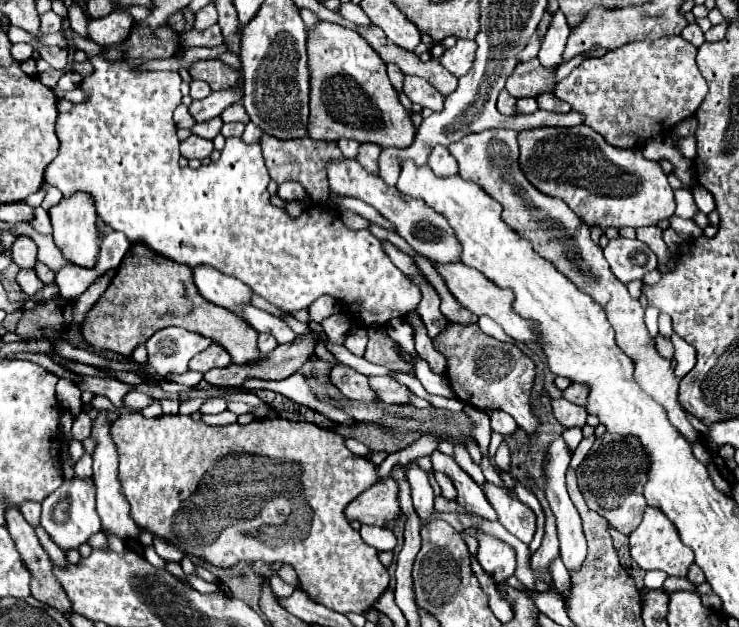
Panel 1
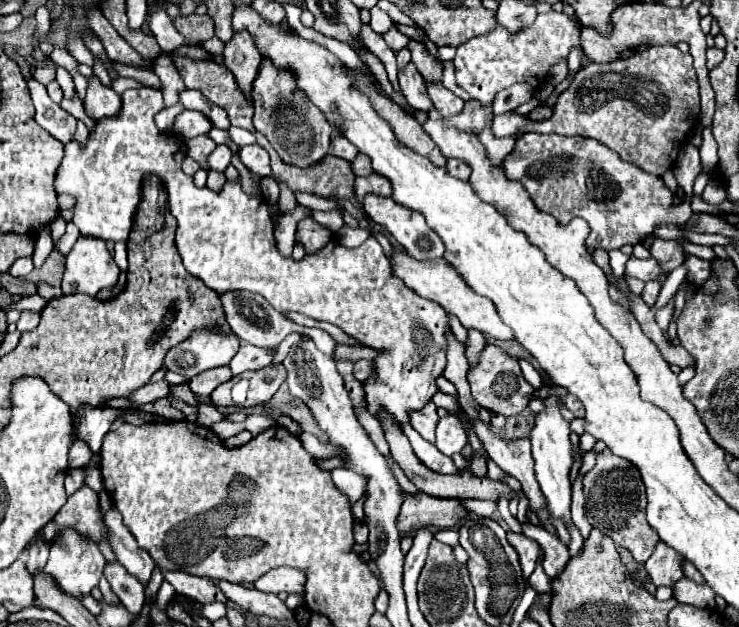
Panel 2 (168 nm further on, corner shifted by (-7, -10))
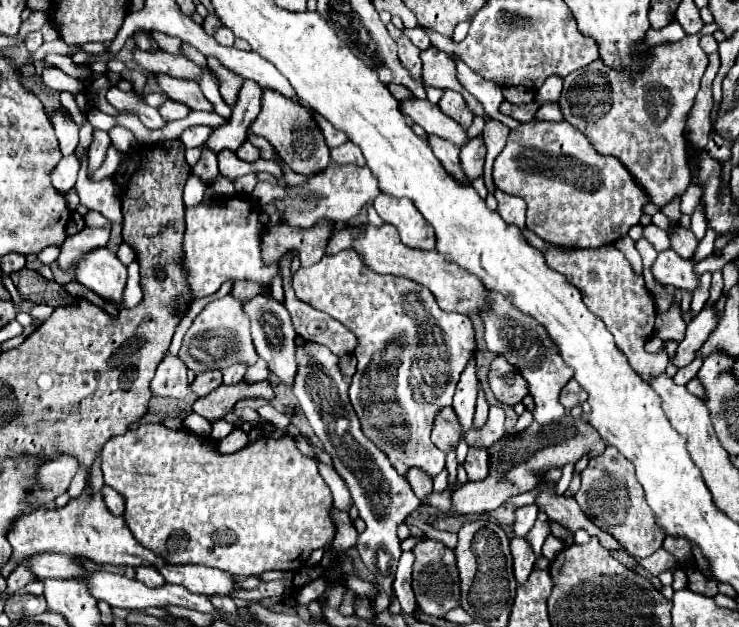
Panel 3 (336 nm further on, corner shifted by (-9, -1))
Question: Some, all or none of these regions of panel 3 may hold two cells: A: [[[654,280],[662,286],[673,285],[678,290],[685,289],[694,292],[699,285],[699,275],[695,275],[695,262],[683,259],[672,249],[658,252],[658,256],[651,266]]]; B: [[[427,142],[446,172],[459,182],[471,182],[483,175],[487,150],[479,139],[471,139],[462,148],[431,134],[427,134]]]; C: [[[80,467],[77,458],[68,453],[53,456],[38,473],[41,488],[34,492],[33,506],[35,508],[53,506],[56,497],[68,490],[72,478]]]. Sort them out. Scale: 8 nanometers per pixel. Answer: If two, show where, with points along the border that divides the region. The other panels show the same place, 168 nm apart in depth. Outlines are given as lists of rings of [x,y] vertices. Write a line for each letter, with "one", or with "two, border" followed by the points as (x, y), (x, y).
A: one
B: two, border (461, 148), (458, 154), (459, 165), (467, 180)
C: one

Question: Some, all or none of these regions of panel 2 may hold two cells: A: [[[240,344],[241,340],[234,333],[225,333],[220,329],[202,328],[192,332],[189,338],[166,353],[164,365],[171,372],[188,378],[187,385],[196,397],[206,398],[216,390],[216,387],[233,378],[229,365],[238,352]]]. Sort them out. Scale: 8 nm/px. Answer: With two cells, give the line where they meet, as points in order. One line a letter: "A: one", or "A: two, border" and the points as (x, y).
A: two, border (228, 366), (219, 365), (216, 368), (206, 369), (189, 379)

